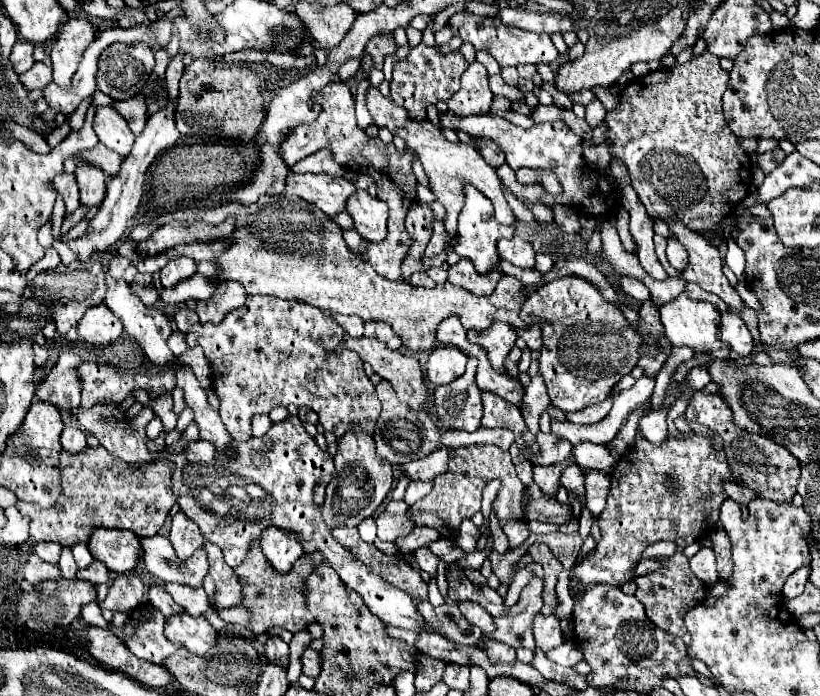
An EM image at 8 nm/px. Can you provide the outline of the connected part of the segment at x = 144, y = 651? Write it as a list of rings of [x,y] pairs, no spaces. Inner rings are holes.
[[[145,603],[143,609],[145,613],[153,613],[153,617],[149,617],[149,621],[143,621],[143,625],[137,627],[137,633],[133,633],[133,637],[125,637],[125,633],[121,633],[121,629],[115,629],[111,623],[109,629],[113,629],[113,633],[117,633],[123,639],[123,643],[129,647],[129,651],[139,659],[163,665],[163,661],[169,655],[173,655],[179,647],[165,639],[163,635],[165,617],[159,613],[159,609],[155,609],[151,603]]]

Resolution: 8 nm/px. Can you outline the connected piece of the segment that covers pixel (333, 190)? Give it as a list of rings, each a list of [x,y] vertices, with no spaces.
[[[289,173],[285,177],[285,195],[295,195],[321,209],[325,215],[337,215],[345,211],[347,197],[355,191],[355,185],[343,177]]]

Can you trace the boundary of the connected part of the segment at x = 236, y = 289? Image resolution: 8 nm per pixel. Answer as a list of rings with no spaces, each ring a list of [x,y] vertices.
[[[223,281],[209,299],[197,301],[197,315],[201,323],[219,325],[225,315],[237,307],[241,307],[247,299],[247,293],[237,281]]]

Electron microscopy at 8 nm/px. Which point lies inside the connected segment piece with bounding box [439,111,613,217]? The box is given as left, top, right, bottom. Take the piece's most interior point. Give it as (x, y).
(553, 146)

